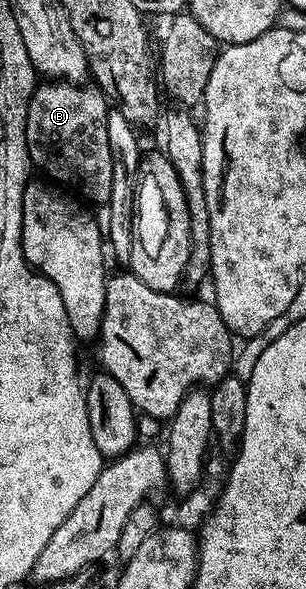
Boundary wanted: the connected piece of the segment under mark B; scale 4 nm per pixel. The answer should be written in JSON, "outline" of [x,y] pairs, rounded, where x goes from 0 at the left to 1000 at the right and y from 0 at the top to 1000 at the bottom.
{"outline":[[[212,136],[118,141],[114,158],[95,173],[95,194],[82,200],[82,241],[95,248],[95,268],[105,280],[124,290],[131,285],[157,299],[150,301],[157,307],[183,306],[167,309],[183,314],[209,312],[209,316],[193,314],[209,321],[235,319],[219,323],[275,341],[301,340],[301,343],[284,341],[301,348],[337,350],[346,348],[369,316],[369,261],[356,255],[356,221],[350,219],[356,171],[320,146],[258,148],[271,146]]]}

